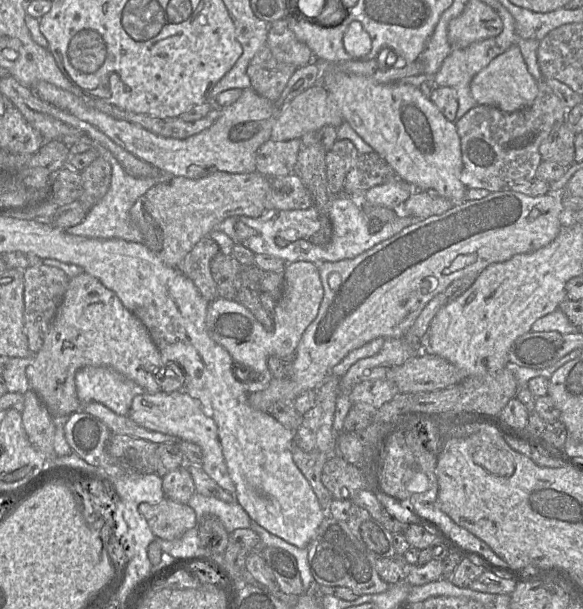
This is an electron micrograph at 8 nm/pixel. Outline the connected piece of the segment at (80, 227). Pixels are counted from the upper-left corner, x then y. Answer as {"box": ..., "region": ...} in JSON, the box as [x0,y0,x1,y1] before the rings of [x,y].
{"box":[60,135,158,244],"region":[[[88,135],[81,137],[65,136],[60,139],[68,147],[76,142],[92,145],[99,156],[110,163],[112,169],[110,187],[105,196],[87,213],[85,219],[76,226],[66,229],[69,234],[99,239],[123,239],[143,244],[143,236],[131,219],[130,210],[135,202],[158,181],[154,178],[136,178],[126,173],[121,164],[102,145],[93,141]]]}

